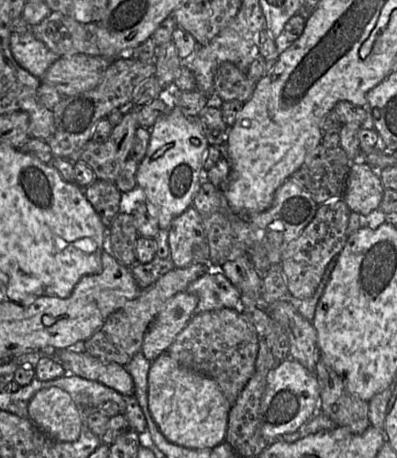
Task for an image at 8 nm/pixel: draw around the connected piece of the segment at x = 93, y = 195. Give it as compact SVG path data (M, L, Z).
M95 179L84 189L88 201L92 204L103 224L109 228L119 213L119 204L122 192L115 182Z

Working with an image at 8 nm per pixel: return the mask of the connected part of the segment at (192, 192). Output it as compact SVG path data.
M174 106L170 109L169 113L165 114L164 116L159 117L154 125L151 127L151 134L148 143L148 147L145 153L144 158L139 162L137 171L136 171L136 183L142 187L146 195L146 202L149 202L151 205L154 206L156 209L156 215L158 217L158 225L161 229L168 229L170 227L171 221L180 215L183 211L185 211L189 206L192 206L193 198L197 194L200 189L200 186L203 182L203 177L205 173L204 169L204 161L206 159L207 150L209 147L209 143L207 138L198 122L198 115L197 118L194 117L187 117L185 116L178 106Z

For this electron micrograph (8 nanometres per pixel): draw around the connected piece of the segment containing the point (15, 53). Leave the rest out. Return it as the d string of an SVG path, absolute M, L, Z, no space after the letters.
M31 32L12 33L10 50L15 61L33 76L41 79L58 58L42 41Z

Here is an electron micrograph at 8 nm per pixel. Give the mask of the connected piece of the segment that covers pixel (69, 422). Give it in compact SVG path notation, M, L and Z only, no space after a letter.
M56 387L34 394L28 403L28 419L54 441L74 442L81 432L82 422L73 399Z

